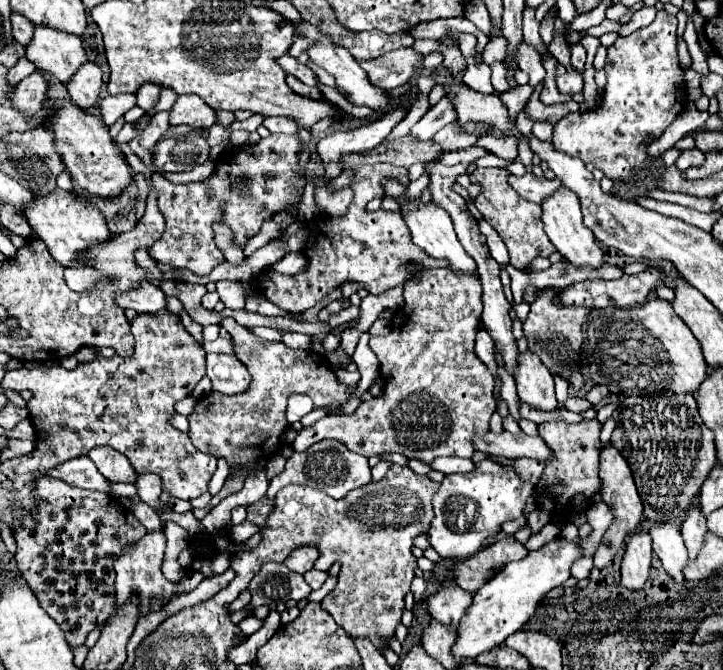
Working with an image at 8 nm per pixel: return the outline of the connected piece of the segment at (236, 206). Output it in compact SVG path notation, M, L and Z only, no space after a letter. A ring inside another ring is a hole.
M271 134L267 138L261 138L259 144L243 144L243 146L231 146L229 154L221 156L215 162L215 170L207 182L190 182L185 184L172 184L158 173L151 176L152 183L157 191L157 206L159 212L165 216L165 232L163 236L149 248L149 256L157 264L173 266L173 268L185 268L191 270L197 276L207 276L217 264L225 262L223 252L213 242L213 222L221 220L219 204L225 202L225 224L239 236L239 244L245 246L245 242L255 236L263 224L265 218L279 212L279 208L287 208L287 204L295 204L299 200L299 180L295 180L295 160L299 160L299 136L287 136L287 134ZM273 172L275 178L265 180L263 174Z

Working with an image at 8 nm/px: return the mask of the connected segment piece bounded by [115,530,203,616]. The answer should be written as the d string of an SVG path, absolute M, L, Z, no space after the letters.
M153 530L147 532L141 540L137 540L135 544L131 544L131 548L123 548L123 552L119 554L119 558L115 560L115 572L117 572L117 580L115 580L115 590L117 590L117 606L123 606L129 598L131 592L139 594L139 608L141 608L141 616L149 614L149 606L151 606L151 598L165 598L165 600L173 600L189 590L193 590L201 580L203 574L189 574L185 576L181 582L173 584L169 582L163 572L161 572L161 564L163 564L163 556L165 556L165 532L163 530Z

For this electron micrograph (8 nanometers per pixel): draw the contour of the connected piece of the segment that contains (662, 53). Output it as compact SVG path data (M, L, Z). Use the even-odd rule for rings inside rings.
M659 10L657 18L649 26L639 28L625 38L617 38L617 42L609 48L609 56L605 62L607 86L603 88L603 98L599 106L587 114L571 112L565 118L561 118L553 130L555 148L581 158L583 162L593 162L595 168L599 168L611 180L633 182L631 180L633 168L637 168L637 176L647 172L653 162L651 158L647 158L647 144L643 144L647 134L655 134L659 138L663 130L683 110L683 100L685 100L685 82L683 82L685 72L677 60L675 30L677 30L677 18L671 14L665 14L665 10Z

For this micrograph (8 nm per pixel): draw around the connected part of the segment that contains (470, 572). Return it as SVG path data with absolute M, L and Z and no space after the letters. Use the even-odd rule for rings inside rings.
M507 536L503 540L497 540L495 544L479 550L475 556L465 558L451 566L455 574L455 582L469 592L477 592L491 576L493 570L511 562L521 560L527 556L527 548L519 544L513 536Z

